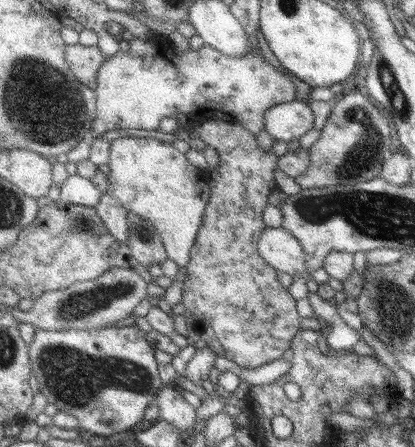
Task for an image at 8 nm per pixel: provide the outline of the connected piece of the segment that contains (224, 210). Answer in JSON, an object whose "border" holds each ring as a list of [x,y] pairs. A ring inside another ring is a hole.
{"border":[[[204,120],[193,123],[194,130],[208,146],[216,150],[218,162],[209,174],[211,198],[199,231],[192,261],[187,267],[187,278],[182,282],[181,303],[194,315],[211,320],[214,337],[220,352],[239,369],[249,370],[264,363],[281,359],[288,349],[294,333],[299,330],[300,316],[293,297],[276,279],[277,271],[266,263],[256,251],[257,239],[265,230],[263,210],[268,206],[268,194],[275,187],[274,171],[277,159],[272,152],[261,150],[256,145],[256,136],[238,124],[221,120]]]}

